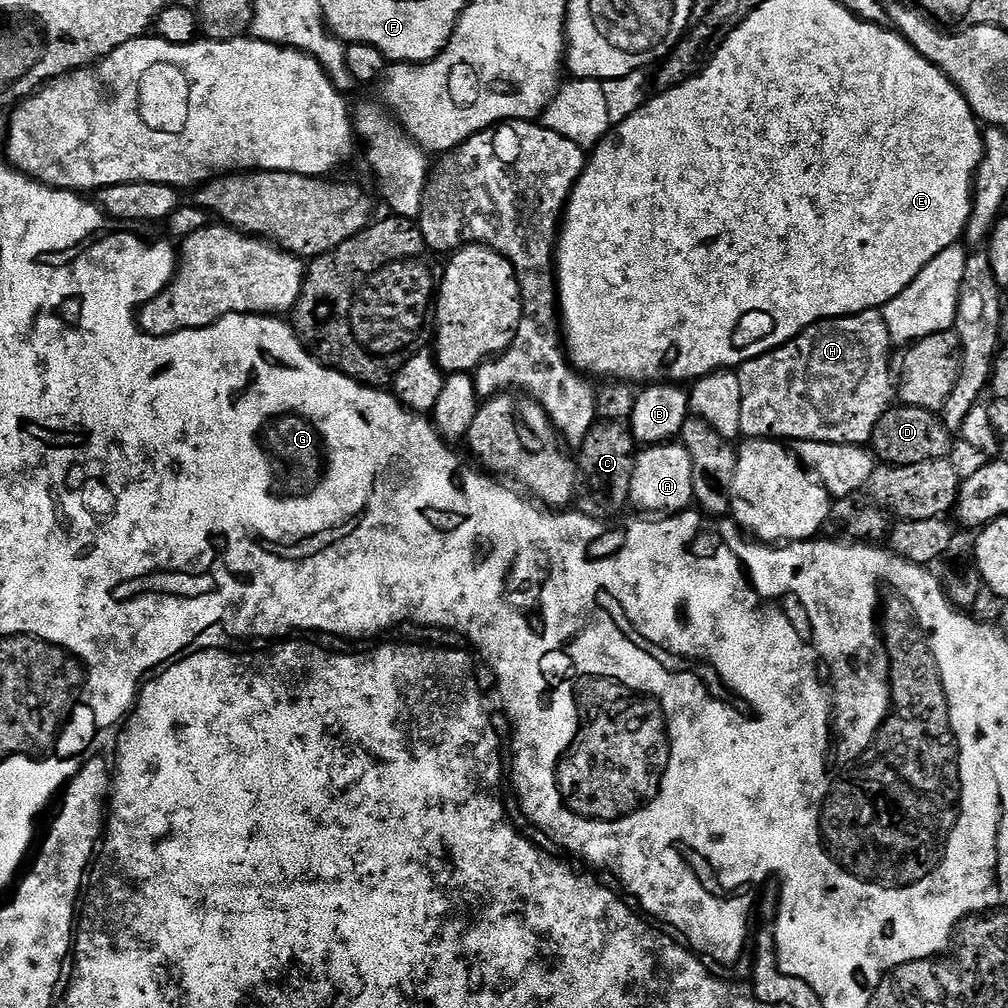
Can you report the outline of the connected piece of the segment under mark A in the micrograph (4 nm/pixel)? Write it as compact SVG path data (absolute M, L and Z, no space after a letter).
M669 442L645 447L637 451L635 462L628 495L633 509L641 508L644 514L679 514L693 507L694 466L683 444Z

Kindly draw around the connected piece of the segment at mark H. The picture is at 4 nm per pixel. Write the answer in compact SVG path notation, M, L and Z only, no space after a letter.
M871 308L865 312L855 312L852 316L835 316L833 320L820 320L811 324L806 331L788 344L775 348L772 352L762 354L750 362L740 365L738 375L742 382L742 426L740 436L754 440L779 440L795 442L797 440L813 440L814 442L834 442L835 444L867 445L872 439L874 430L885 412L893 407L898 388L894 383L894 368L888 365L888 348L892 344L890 330L886 328L883 311Z

